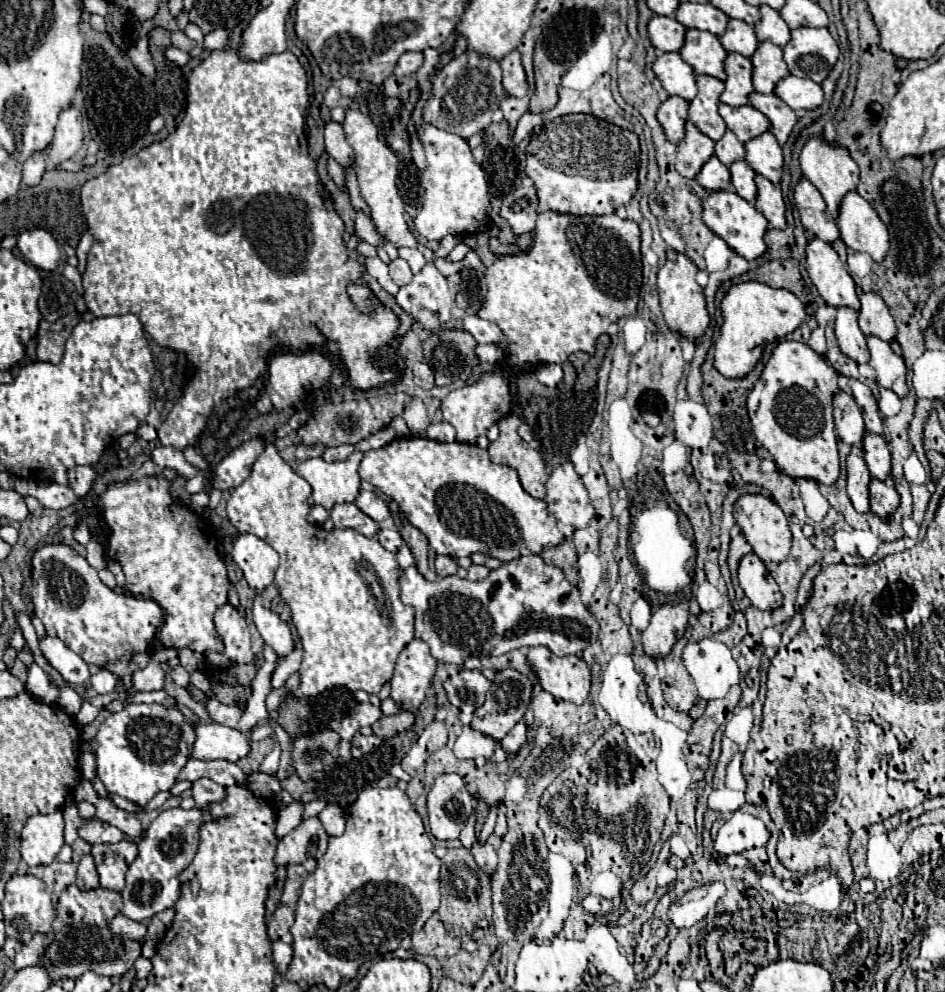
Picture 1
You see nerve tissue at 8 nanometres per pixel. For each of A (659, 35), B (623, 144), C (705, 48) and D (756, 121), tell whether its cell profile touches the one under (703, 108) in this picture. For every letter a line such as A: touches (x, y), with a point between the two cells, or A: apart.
A: apart
B: apart
C: touches (710, 76)
D: touches (721, 116)

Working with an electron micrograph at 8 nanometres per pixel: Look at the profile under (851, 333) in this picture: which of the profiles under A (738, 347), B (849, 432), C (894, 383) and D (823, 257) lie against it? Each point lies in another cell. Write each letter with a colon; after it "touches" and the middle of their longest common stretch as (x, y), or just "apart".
A: apart
B: apart
C: touches (867, 349)
D: touches (847, 306)

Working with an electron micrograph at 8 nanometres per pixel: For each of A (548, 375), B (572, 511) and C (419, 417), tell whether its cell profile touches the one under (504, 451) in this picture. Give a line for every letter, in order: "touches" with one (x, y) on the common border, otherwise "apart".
A: apart
B: touches (547, 477)
C: apart

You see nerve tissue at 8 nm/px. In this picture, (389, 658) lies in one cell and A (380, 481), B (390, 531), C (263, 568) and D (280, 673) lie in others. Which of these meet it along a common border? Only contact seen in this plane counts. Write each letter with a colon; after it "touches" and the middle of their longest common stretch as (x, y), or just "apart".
A: apart
B: touches (382, 545)
C: touches (270, 546)
D: touches (301, 659)

